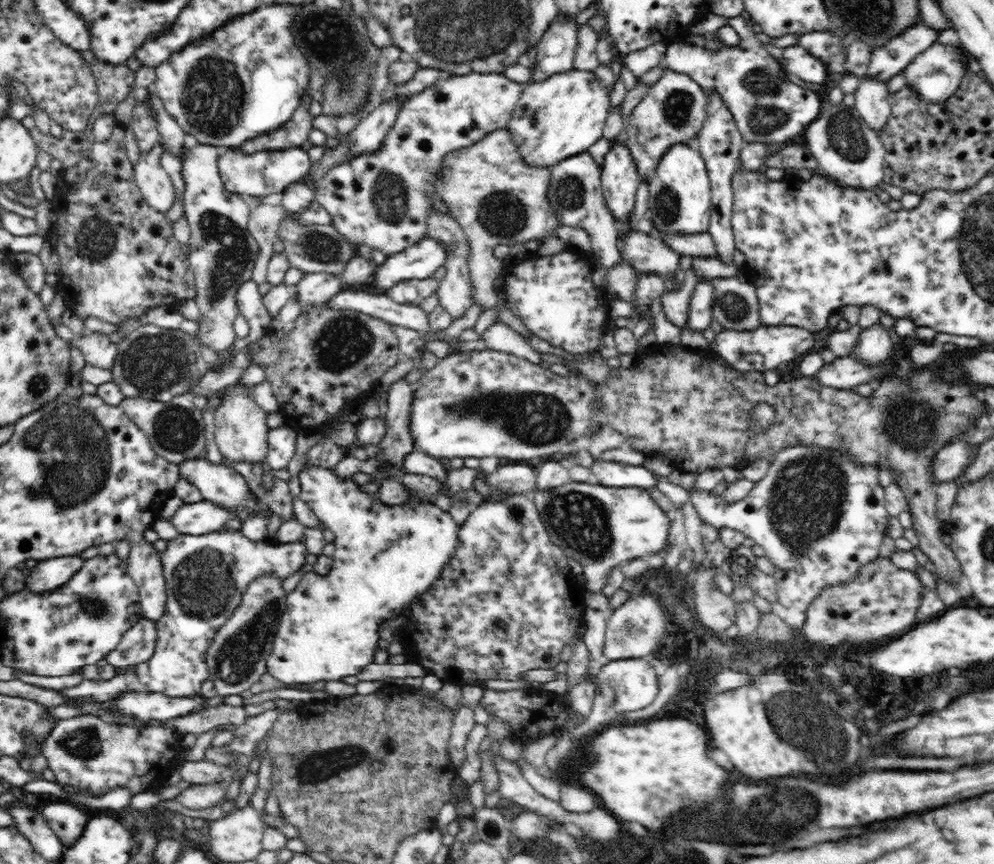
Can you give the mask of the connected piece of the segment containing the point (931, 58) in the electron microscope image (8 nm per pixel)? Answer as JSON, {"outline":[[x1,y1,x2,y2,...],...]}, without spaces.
{"outline":[[942,43,931,44,904,68,906,73,906,87,916,92,916,96,930,103,944,102,952,96,959,87,966,74,967,66,964,64,966,52,961,47,945,45]]}

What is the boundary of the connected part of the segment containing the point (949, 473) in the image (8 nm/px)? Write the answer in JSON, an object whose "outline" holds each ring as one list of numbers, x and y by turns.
{"outline":[[965,439,949,443,930,460,934,483,940,484,960,477,977,451,976,447,966,443]]}

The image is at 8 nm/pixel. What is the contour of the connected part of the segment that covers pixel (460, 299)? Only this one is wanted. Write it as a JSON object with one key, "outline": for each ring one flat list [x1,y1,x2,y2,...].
{"outline":[[428,210,428,220,426,221,428,221,427,236,441,242,447,250,447,257,443,264,447,271,436,290,439,304,450,312,453,319,460,318,466,314,466,310,474,303,474,285,472,285,470,269,468,269,468,256,470,256,468,237,466,237,466,233,464,233,458,222,448,214,436,210,429,212]]}

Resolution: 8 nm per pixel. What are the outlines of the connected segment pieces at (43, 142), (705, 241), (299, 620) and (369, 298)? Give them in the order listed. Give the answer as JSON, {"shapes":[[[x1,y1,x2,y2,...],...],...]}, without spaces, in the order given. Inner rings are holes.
{"shapes":[[[89,124,84,132,66,131,62,138,42,134,36,126,30,128,29,132,39,150,47,152,62,163,62,171,79,163,80,157,85,157,85,152,96,140,92,124]],[[653,231,654,235,660,236,662,243,668,245,670,249,676,251,676,255,683,257,714,257,716,245,710,233,700,233,692,235,663,234,663,232]],[[303,466,300,474,298,474,298,479,300,479,301,487,300,498,306,502,317,518,334,533,335,551,332,556,332,568,328,574,320,576,314,571,307,572,302,576,295,589,286,595,286,614,282,616,280,626,278,626,279,629,274,636,272,652,266,658,266,668,274,678,284,682,290,688,292,688,292,684,310,684,319,680,325,680,325,682,341,680,345,676,354,676,363,666,372,663,374,653,377,652,376,639,379,628,386,620,402,614,402,610,406,606,410,606,412,600,420,594,424,594,428,588,432,588,436,578,442,576,442,568,448,566,450,558,456,554,456,548,460,544,460,539,458,539,460,527,448,511,441,510,433,501,418,503,408,500,402,505,388,505,382,503,375,494,362,491,361,486,356,484,354,480,341,480,332,469,322,468,322,466]],[[344,288,325,302,334,310,354,310,382,319,390,324,418,331,420,334,434,333,430,317,420,305,400,304,384,292,372,293]]]}

